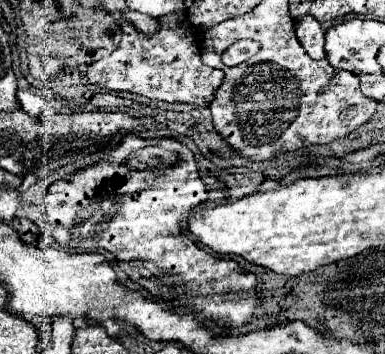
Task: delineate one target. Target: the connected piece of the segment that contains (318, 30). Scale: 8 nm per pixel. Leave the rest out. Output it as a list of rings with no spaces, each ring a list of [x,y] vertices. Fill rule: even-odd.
[[[305,16],[301,20],[295,20],[295,32],[297,32],[297,38],[301,42],[301,46],[305,48],[305,52],[313,58],[313,60],[319,60],[319,58],[325,58],[325,52],[323,52],[323,44],[325,44],[325,38],[323,38],[323,28],[319,26],[319,22],[311,16]]]

